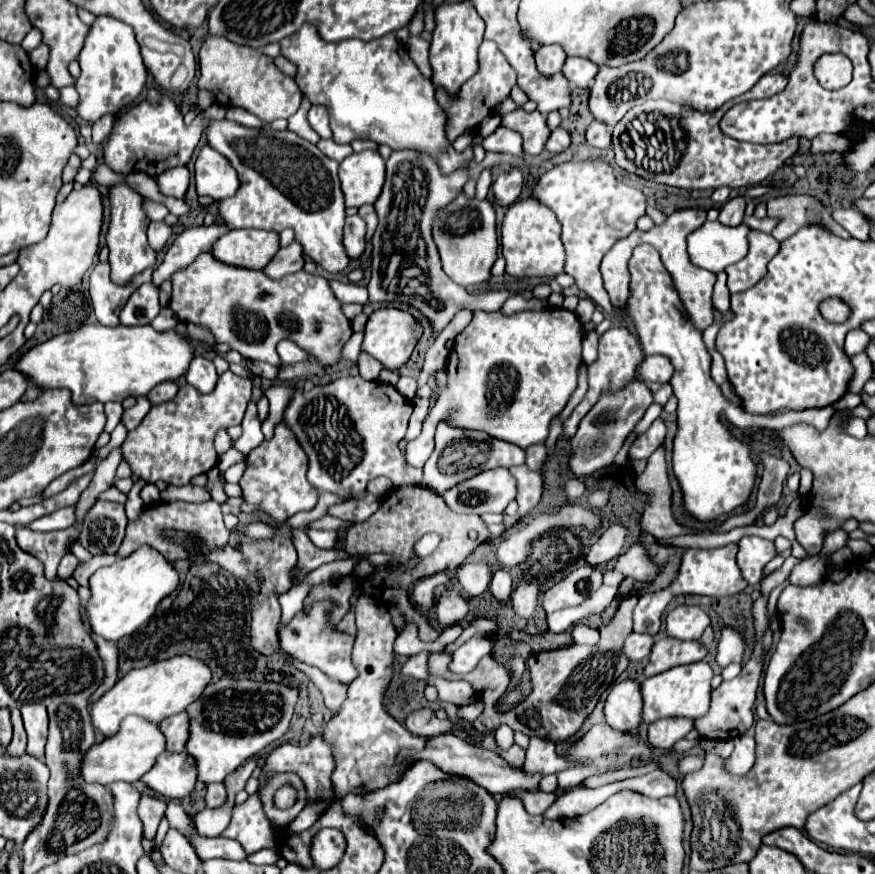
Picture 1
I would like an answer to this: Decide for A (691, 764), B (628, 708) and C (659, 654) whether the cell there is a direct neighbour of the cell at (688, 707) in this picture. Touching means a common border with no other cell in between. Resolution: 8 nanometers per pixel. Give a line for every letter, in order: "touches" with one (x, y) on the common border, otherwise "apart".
A: apart
B: touches (642, 702)
C: touches (673, 666)

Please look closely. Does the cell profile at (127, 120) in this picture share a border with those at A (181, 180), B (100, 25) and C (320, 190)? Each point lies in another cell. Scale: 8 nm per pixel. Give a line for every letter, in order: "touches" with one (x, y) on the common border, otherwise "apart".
A: touches (170, 168)
B: touches (131, 105)
C: touches (211, 122)

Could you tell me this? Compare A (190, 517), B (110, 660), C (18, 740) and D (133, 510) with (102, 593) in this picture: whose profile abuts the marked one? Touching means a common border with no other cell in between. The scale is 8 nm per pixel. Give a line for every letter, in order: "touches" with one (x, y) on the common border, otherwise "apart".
A: touches (153, 548)
B: touches (103, 637)
C: apart
D: apart

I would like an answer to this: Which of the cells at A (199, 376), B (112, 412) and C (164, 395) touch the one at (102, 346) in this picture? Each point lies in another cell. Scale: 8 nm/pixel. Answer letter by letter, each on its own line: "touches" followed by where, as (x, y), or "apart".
A: touches (189, 365)
B: touches (111, 401)
C: touches (158, 384)

